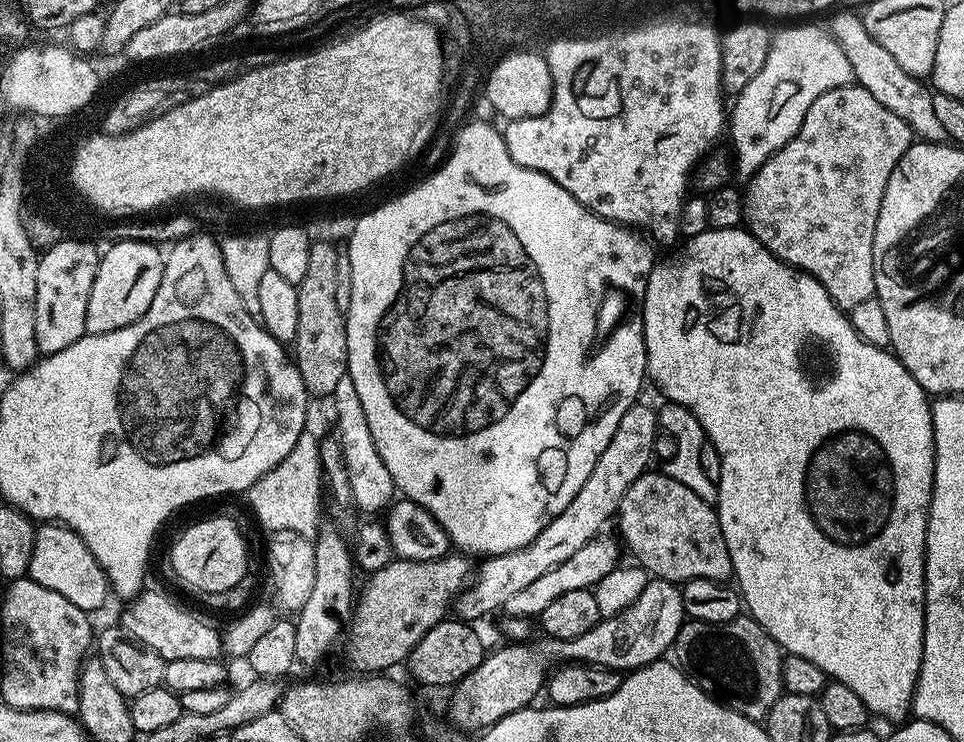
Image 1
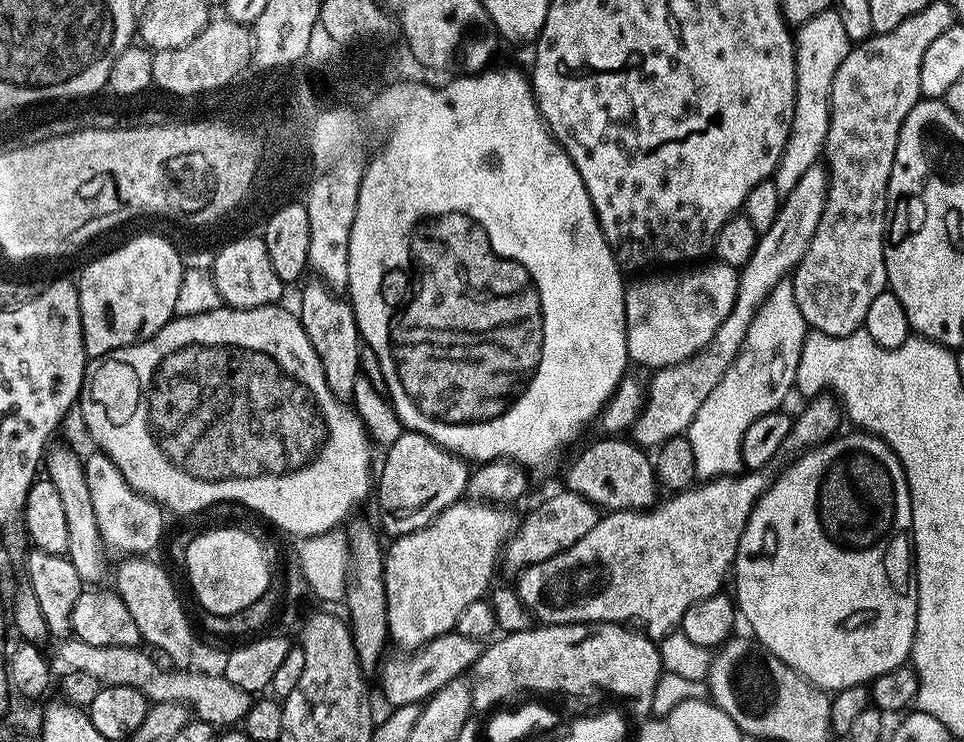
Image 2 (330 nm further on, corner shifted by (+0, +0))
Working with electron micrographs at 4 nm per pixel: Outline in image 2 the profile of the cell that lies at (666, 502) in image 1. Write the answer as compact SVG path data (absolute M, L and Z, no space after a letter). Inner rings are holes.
M628 438L596 439L600 440L582 449L576 461L569 466L567 491L576 492L597 508L608 512L630 512L653 507L658 500L653 457Z

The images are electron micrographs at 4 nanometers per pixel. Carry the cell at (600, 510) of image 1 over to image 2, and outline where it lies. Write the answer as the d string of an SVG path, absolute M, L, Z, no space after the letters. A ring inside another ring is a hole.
M815 166L806 170L806 174L802 174L802 178L798 178L798 186L794 186L794 190L786 194L786 199L780 205L780 213L774 222L774 226L770 226L770 230L757 239L756 249L750 258L750 262L739 269L740 285L738 286L736 301L726 318L726 322L722 322L722 326L718 326L714 338L710 338L708 345L695 352L690 358L665 368L655 369L651 373L652 381L647 381L646 384L644 409L638 414L638 418L632 423L630 429L632 443L639 444L645 450L655 450L659 448L662 442L687 433L690 422L694 422L694 414L698 414L698 409L702 407L702 402L706 402L710 390L714 390L714 386L718 386L718 382L722 382L722 374L726 374L726 370L734 362L734 358L746 338L746 330L750 330L750 322L754 322L754 314L762 306L762 302L770 294L770 290L774 290L774 286L778 286L778 282L785 279L795 269L797 262L806 254L808 243L810 238L814 238L818 218L822 218L822 210L827 201L827 167Z

